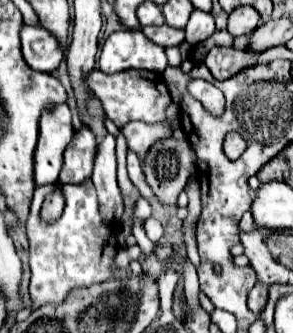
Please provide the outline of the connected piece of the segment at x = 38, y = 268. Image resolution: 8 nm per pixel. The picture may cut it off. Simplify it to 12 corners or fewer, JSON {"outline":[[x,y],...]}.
{"outline":[[91,179],[61,185],[63,215],[40,219],[54,183],[26,222],[33,307],[61,303],[113,269],[117,231]]}

